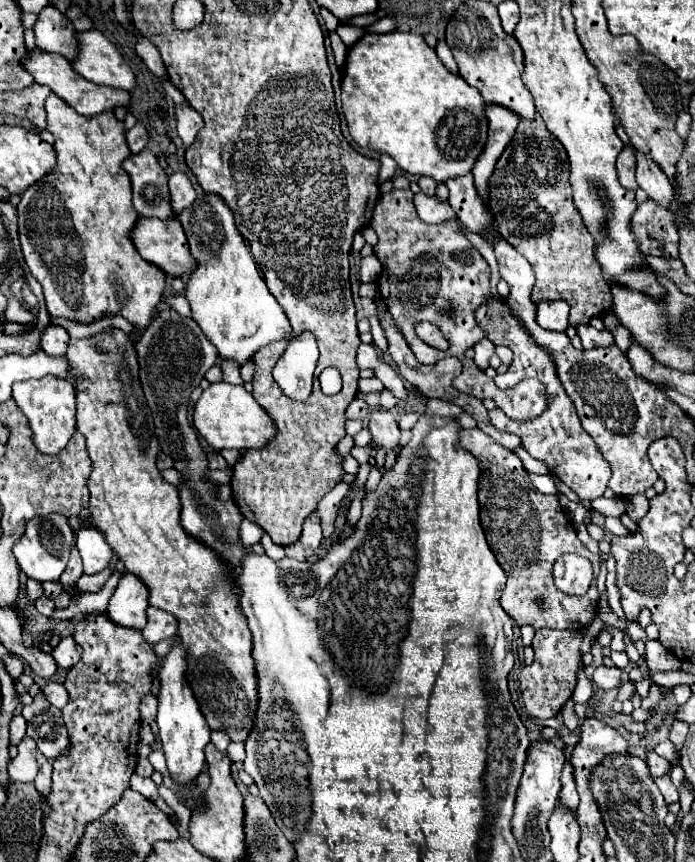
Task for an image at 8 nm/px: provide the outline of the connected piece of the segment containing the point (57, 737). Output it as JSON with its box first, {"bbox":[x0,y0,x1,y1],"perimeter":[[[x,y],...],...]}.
{"bbox":[23,692,69,754],"perimeter":[[[43,692],[31,706],[23,706],[23,718],[27,720],[27,734],[35,738],[41,754],[61,754],[67,748],[69,738],[61,710],[53,708],[49,700],[45,700]]]}

